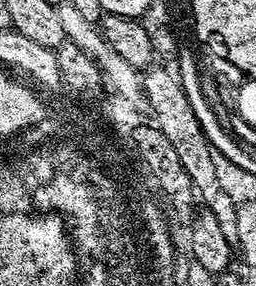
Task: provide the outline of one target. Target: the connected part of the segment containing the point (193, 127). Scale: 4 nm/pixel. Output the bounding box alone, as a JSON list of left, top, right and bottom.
[142,65,238,246]

